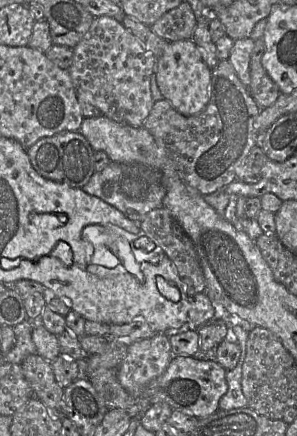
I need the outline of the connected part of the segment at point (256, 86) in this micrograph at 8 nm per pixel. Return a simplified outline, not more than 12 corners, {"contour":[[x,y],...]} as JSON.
{"contour":[[263,38],[255,40],[250,59],[249,91],[260,110],[281,94],[261,58]]}

